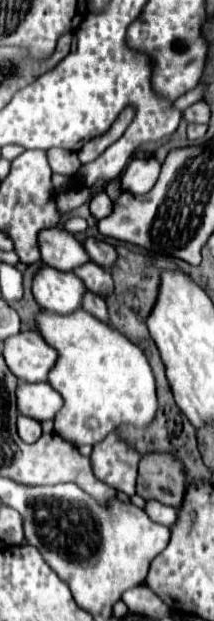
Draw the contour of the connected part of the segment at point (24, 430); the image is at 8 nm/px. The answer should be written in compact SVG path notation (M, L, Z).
M20 415L18 417L18 435L20 435L22 441L34 443L42 435L42 427L40 427L40 423L36 419L30 419L26 415Z

